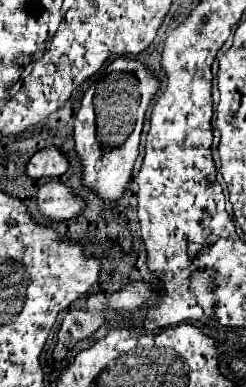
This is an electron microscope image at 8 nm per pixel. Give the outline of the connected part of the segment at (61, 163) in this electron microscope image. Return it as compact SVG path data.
M49 145L31 157L27 165L27 175L33 179L43 179L43 177L51 179L51 177L63 175L67 167L69 167L69 161L65 153L57 145Z

